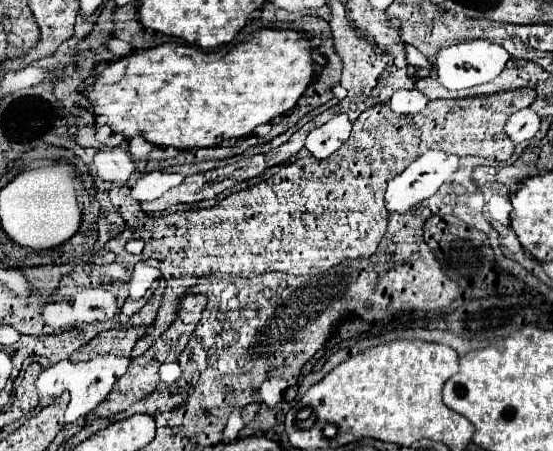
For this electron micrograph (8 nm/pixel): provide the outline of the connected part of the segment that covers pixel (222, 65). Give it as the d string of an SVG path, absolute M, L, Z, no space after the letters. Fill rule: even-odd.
M261 29L261 33L253 33L253 37L249 41L241 41L237 45L229 45L223 47L219 51L203 51L199 47L191 47L191 45L179 45L179 43L163 43L151 49L141 49L141 51L133 51L127 57L121 57L117 61L107 63L107 67L95 77L93 85L87 85L85 89L85 97L91 101L89 111L95 117L107 117L107 125L111 127L113 133L123 135L125 139L131 139L135 135L141 135L143 139L147 139L149 143L157 145L157 147L177 147L177 149L191 149L191 147L213 147L217 145L219 139L237 139L237 137L247 137L251 135L251 131L257 125L269 123L273 117L279 117L283 113L287 113L289 109L295 107L295 103L299 101L299 97L303 95L303 91L307 89L307 85L313 79L313 61L311 61L311 45L309 39L303 37L303 33L299 31L291 31L291 29Z

